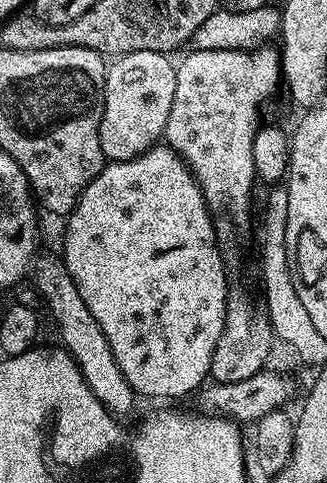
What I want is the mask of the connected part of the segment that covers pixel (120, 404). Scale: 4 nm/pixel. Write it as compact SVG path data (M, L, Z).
M44 256L40 260L40 265L36 268L35 287L41 297L46 301L46 308L52 311L54 319L60 323L60 336L63 347L68 349L76 363L80 366L80 373L84 375L84 381L88 384L88 389L96 395L108 411L117 418L124 418L124 415L138 403L138 397L132 391L130 382L118 370L118 362L114 362L114 354L106 342L106 336L102 330L95 326L90 326L90 317L86 310L86 302L82 302L82 294L78 294L78 286L74 286L74 278L66 270L63 259L52 256Z

